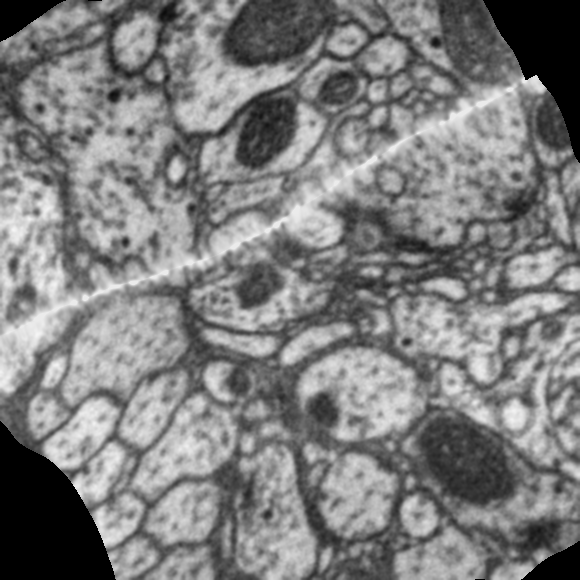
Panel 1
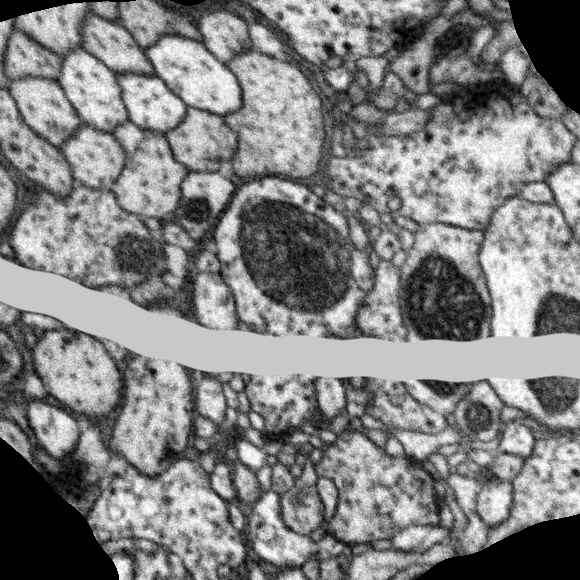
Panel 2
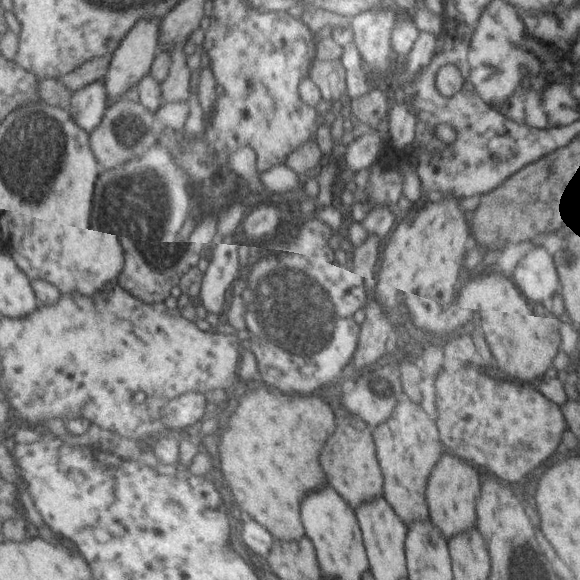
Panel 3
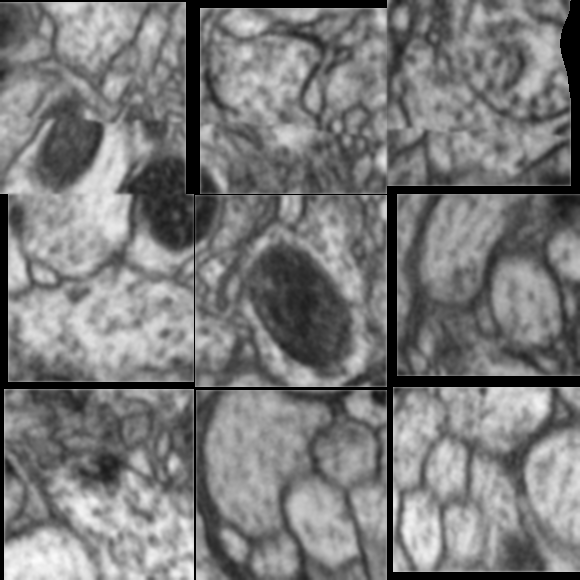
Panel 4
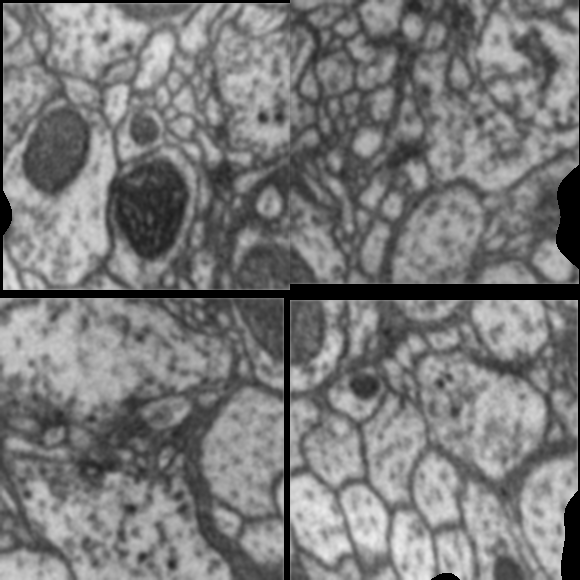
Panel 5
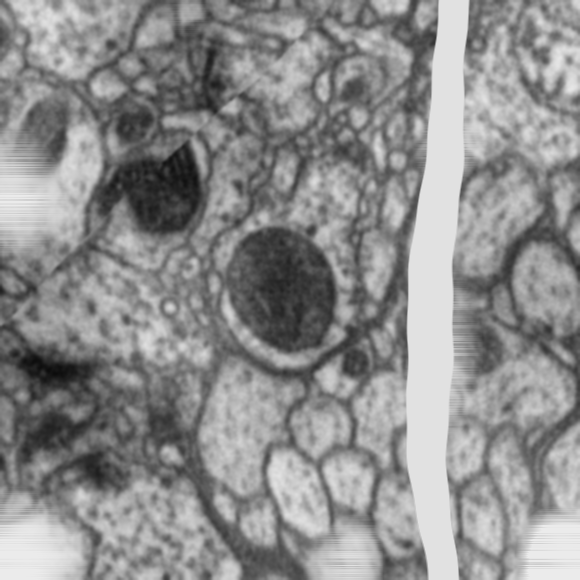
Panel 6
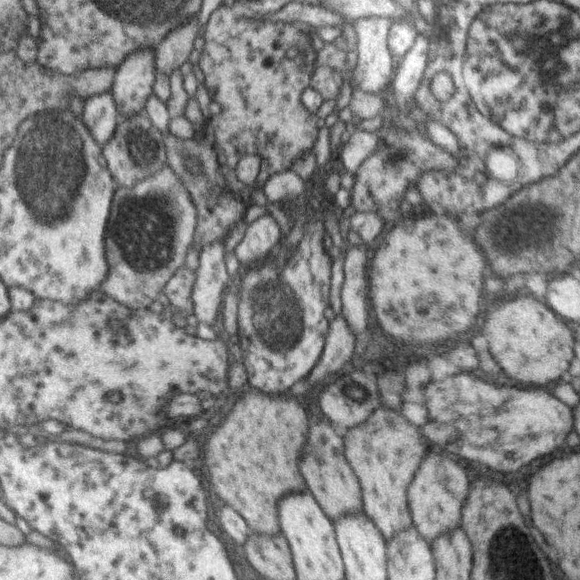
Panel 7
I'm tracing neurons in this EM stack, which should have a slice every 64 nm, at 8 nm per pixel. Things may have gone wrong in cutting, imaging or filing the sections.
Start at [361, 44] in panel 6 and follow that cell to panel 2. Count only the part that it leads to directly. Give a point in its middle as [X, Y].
[271, 538]

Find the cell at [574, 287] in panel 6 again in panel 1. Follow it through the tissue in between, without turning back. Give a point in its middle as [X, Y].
[355, 498]

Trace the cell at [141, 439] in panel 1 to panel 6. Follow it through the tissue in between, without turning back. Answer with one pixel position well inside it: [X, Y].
[319, 424]

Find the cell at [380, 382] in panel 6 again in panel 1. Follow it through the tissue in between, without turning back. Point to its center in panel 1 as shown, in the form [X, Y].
[200, 437]

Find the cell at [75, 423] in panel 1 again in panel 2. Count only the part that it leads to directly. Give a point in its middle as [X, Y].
[201, 81]

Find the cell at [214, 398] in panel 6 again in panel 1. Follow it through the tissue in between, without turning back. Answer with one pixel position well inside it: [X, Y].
[126, 342]

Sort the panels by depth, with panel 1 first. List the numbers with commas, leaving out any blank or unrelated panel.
1, 7, 3, 5, 4, 2, 6

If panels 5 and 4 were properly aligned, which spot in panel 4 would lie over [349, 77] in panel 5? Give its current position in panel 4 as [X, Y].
[353, 93]

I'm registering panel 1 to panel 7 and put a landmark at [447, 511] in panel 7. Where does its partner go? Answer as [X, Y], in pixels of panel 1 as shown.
[181, 529]

